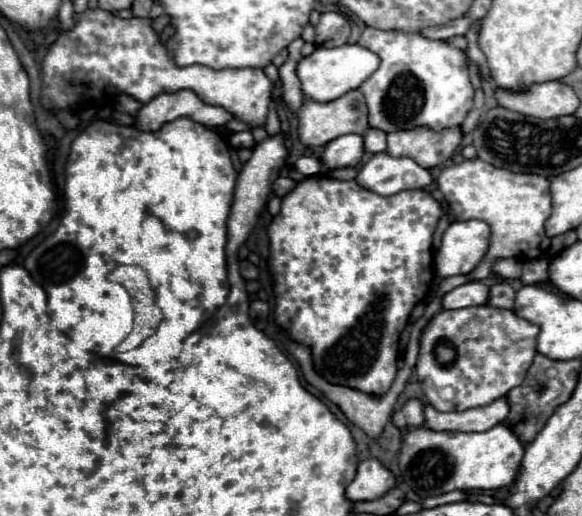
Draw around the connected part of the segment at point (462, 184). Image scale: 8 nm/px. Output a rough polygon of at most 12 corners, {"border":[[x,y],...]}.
{"border":[[481,159],[437,185],[455,221],[491,227],[489,251],[437,295],[491,275],[497,259],[543,257],[549,179]]}

